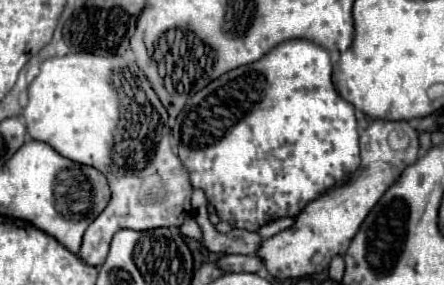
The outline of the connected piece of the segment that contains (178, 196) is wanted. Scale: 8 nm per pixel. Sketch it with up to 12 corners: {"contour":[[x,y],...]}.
{"contour":[[50,57],[32,139],[96,167],[112,199],[78,257],[120,229],[180,227],[188,171],[170,143],[112,143],[118,57]]}

